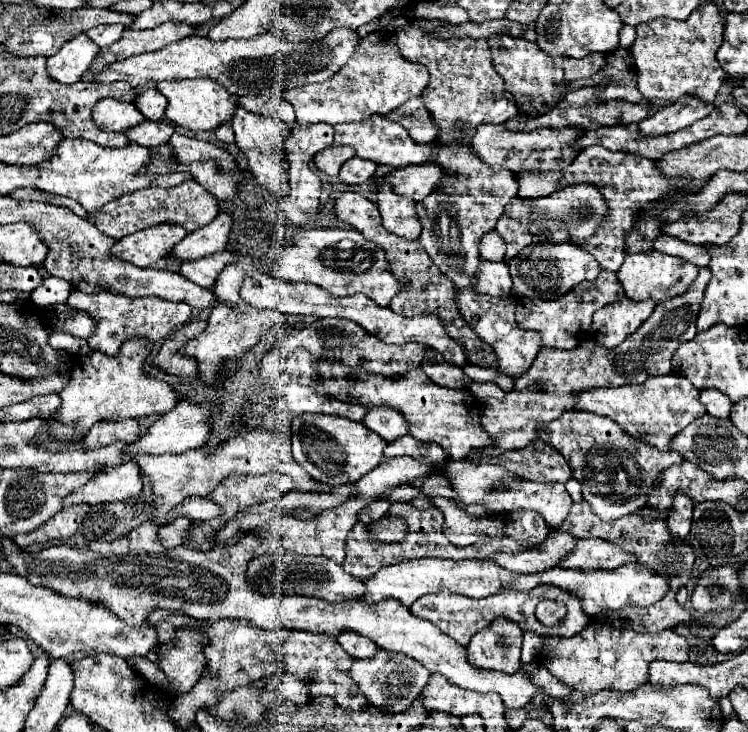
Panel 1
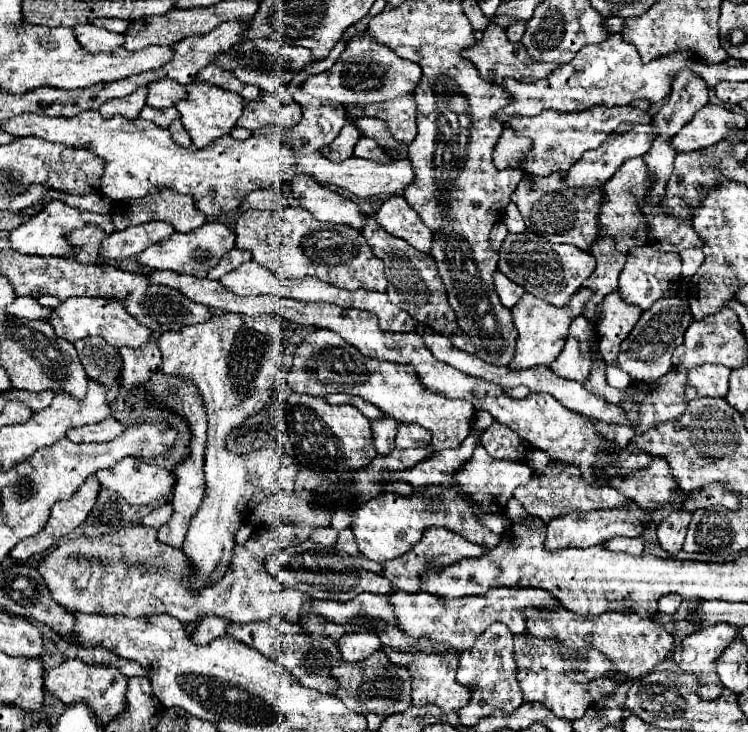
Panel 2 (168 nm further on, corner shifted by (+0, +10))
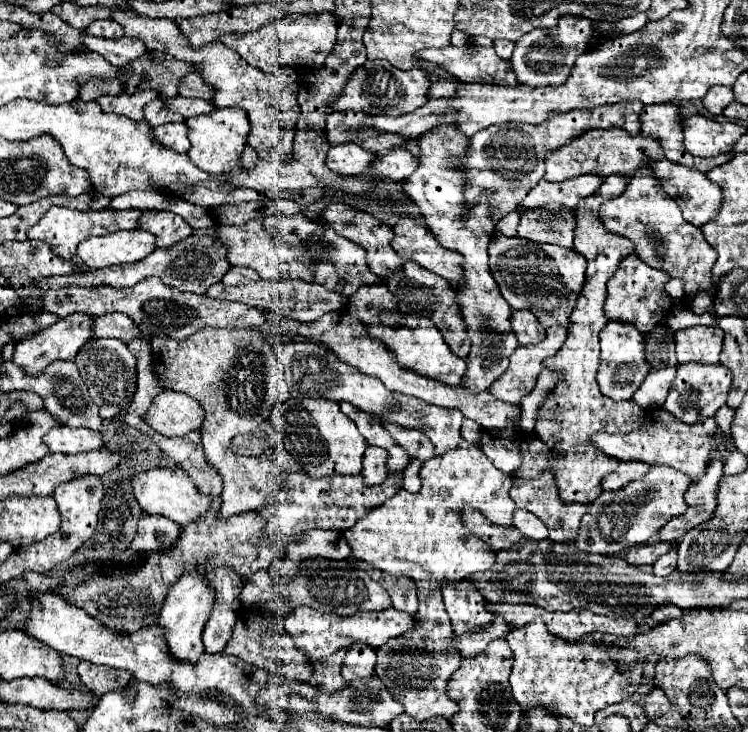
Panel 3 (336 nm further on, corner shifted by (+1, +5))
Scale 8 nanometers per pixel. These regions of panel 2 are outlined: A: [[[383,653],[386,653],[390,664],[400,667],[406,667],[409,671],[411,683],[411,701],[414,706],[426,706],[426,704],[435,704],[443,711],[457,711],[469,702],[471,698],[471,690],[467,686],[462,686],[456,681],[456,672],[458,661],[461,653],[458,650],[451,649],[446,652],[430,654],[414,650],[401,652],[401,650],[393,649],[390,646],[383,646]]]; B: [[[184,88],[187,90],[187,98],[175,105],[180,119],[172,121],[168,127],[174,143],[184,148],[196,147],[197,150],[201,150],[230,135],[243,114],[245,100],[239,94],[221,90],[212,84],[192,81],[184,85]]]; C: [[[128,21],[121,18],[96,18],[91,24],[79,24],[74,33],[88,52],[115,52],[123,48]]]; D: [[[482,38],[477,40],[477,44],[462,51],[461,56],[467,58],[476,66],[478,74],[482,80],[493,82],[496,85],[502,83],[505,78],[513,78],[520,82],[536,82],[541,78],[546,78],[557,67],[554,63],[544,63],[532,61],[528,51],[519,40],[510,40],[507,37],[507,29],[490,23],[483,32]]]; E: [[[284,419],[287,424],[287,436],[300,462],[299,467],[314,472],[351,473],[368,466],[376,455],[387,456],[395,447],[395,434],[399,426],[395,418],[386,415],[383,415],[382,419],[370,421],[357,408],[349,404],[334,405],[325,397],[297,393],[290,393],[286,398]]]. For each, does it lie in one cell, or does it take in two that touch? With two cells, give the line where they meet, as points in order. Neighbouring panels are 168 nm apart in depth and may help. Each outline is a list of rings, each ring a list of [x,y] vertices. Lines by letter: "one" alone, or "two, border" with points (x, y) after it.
A: one
B: two, border (180, 119), (187, 133), (193, 146)
C: two, border (91, 23), (109, 31), (123, 34)
D: one
E: two, border (371, 421), (372, 443), (377, 454)

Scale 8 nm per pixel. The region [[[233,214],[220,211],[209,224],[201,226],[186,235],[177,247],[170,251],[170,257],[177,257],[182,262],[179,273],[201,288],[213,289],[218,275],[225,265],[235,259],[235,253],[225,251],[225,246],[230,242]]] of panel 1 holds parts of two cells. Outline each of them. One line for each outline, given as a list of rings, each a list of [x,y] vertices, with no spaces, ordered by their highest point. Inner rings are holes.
[[[220,211],[209,224],[189,232],[186,238],[170,251],[169,256],[177,257],[184,263],[225,251],[225,246],[230,242],[232,223],[233,214]]]
[[[217,252],[202,259],[182,263],[179,273],[197,286],[212,290],[220,272],[234,259],[235,253]]]

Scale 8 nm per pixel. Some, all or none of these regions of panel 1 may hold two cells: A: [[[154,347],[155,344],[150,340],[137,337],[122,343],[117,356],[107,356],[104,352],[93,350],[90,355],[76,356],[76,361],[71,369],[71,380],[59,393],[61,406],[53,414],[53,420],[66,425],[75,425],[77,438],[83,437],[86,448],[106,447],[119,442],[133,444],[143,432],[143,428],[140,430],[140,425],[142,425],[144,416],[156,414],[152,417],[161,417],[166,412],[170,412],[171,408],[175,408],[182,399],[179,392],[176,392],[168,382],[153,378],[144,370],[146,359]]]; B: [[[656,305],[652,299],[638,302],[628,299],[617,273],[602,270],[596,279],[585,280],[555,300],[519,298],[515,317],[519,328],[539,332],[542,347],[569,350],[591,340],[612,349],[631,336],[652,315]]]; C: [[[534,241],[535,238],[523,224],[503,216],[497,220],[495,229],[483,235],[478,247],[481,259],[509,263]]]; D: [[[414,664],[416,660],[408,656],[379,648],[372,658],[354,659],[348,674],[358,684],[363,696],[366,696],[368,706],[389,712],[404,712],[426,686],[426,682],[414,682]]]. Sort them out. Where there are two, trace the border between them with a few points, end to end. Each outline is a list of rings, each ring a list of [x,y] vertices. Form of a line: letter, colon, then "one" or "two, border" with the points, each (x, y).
A: two, border (140, 422), (134, 417), (102, 419), (95, 422), (85, 433), (84, 437)
B: two, border (625, 296), (603, 305), (592, 316), (588, 330), (588, 339)
C: two, border (495, 229), (504, 245), (503, 260)
D: one

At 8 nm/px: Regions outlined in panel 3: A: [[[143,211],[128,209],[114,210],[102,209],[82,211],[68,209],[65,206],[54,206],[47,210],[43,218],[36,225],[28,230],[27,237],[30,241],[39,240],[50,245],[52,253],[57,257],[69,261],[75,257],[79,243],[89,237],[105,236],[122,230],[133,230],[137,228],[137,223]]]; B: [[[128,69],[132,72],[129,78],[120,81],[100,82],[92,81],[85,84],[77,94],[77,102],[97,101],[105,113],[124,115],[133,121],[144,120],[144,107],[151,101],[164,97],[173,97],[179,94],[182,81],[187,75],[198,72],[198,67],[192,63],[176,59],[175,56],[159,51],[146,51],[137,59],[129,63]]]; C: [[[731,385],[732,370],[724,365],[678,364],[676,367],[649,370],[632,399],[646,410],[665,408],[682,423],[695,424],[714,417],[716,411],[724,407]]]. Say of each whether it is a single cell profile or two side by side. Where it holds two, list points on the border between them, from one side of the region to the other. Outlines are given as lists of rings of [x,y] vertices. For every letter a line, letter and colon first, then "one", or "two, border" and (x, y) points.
A: one
B: two, border (159, 96), (154, 90), (146, 88), (131, 94), (103, 95), (97, 101)
C: two, border (677, 366), (675, 376), (662, 405), (663, 407)

